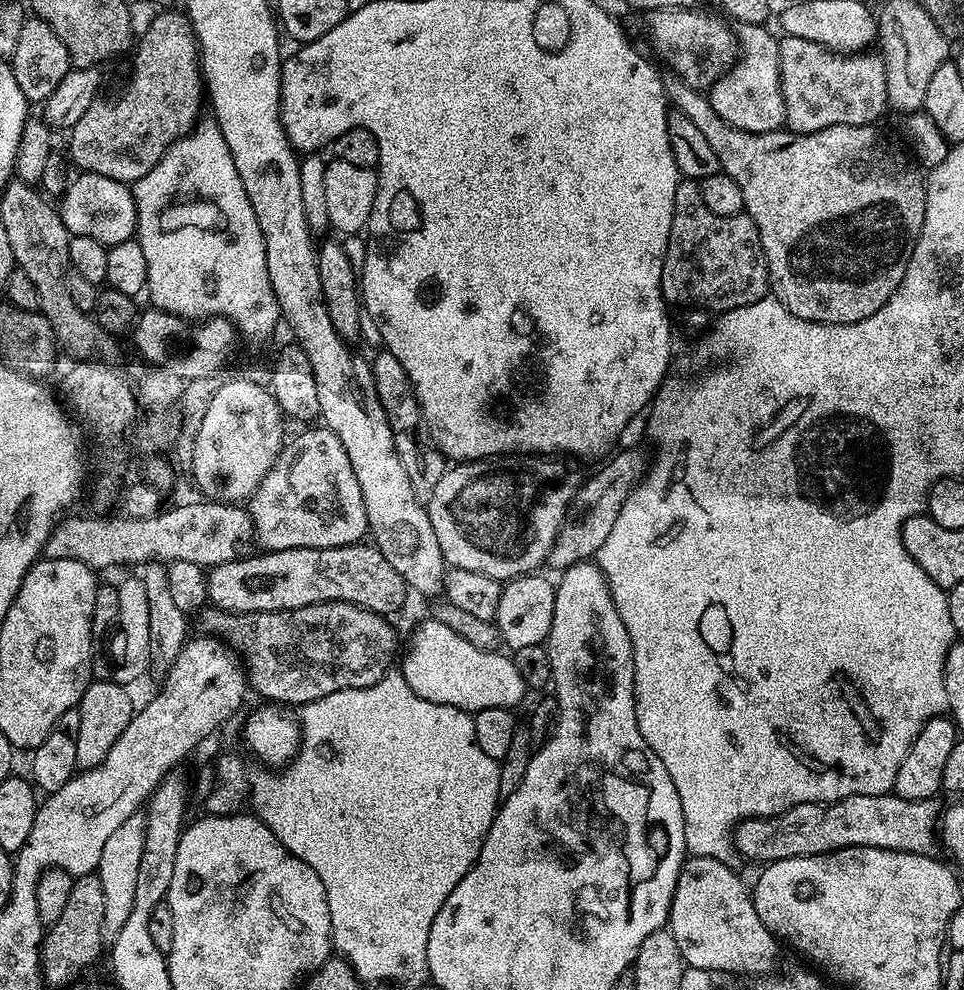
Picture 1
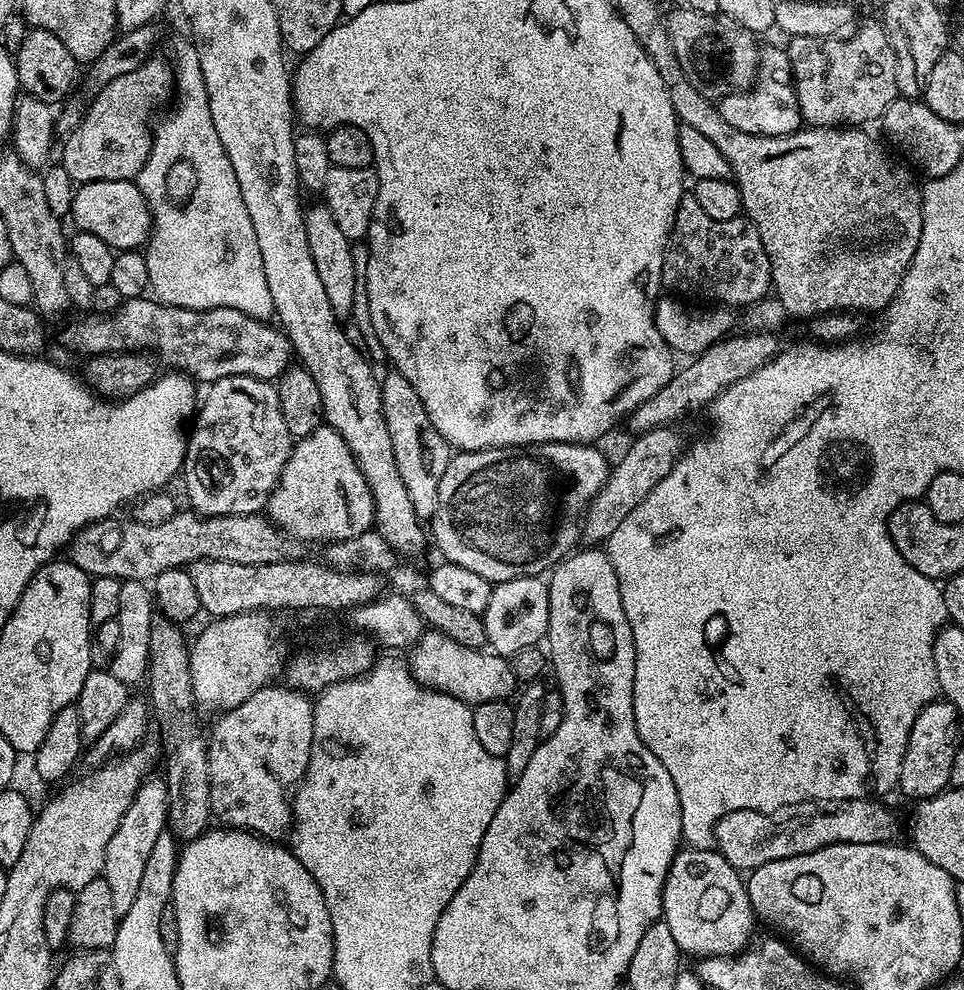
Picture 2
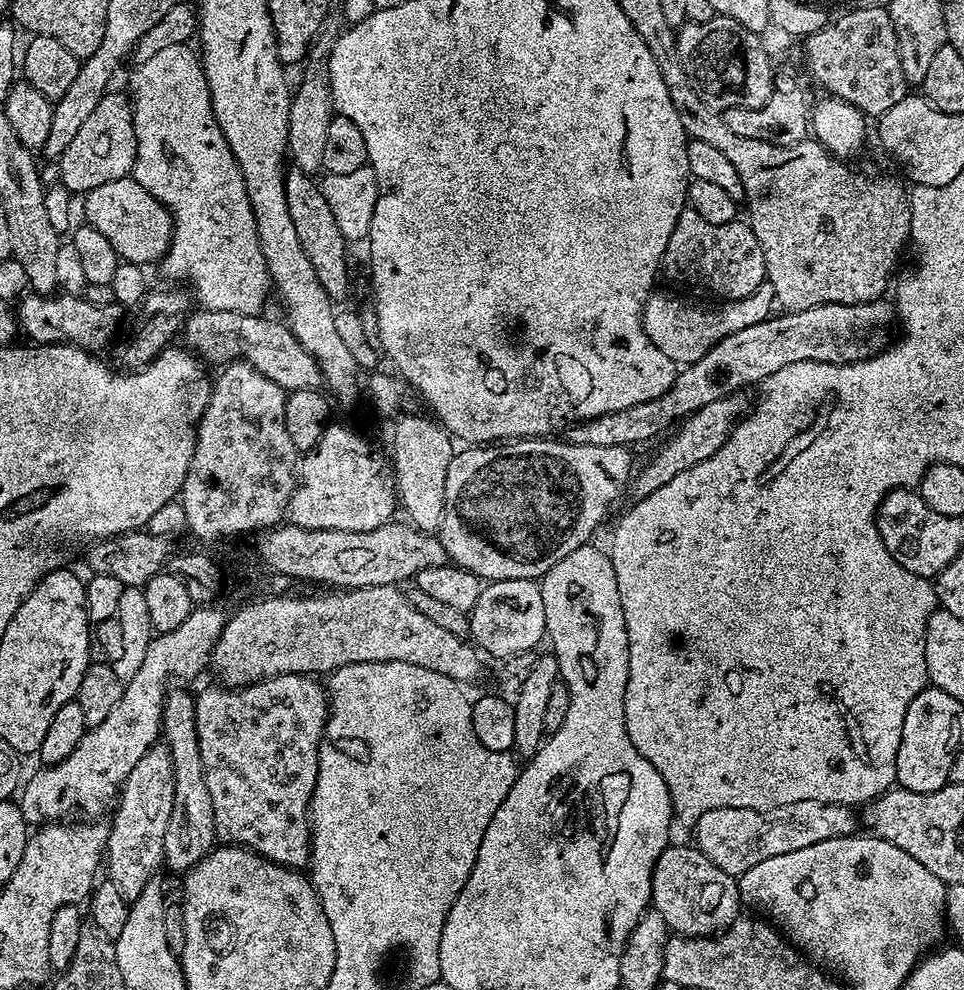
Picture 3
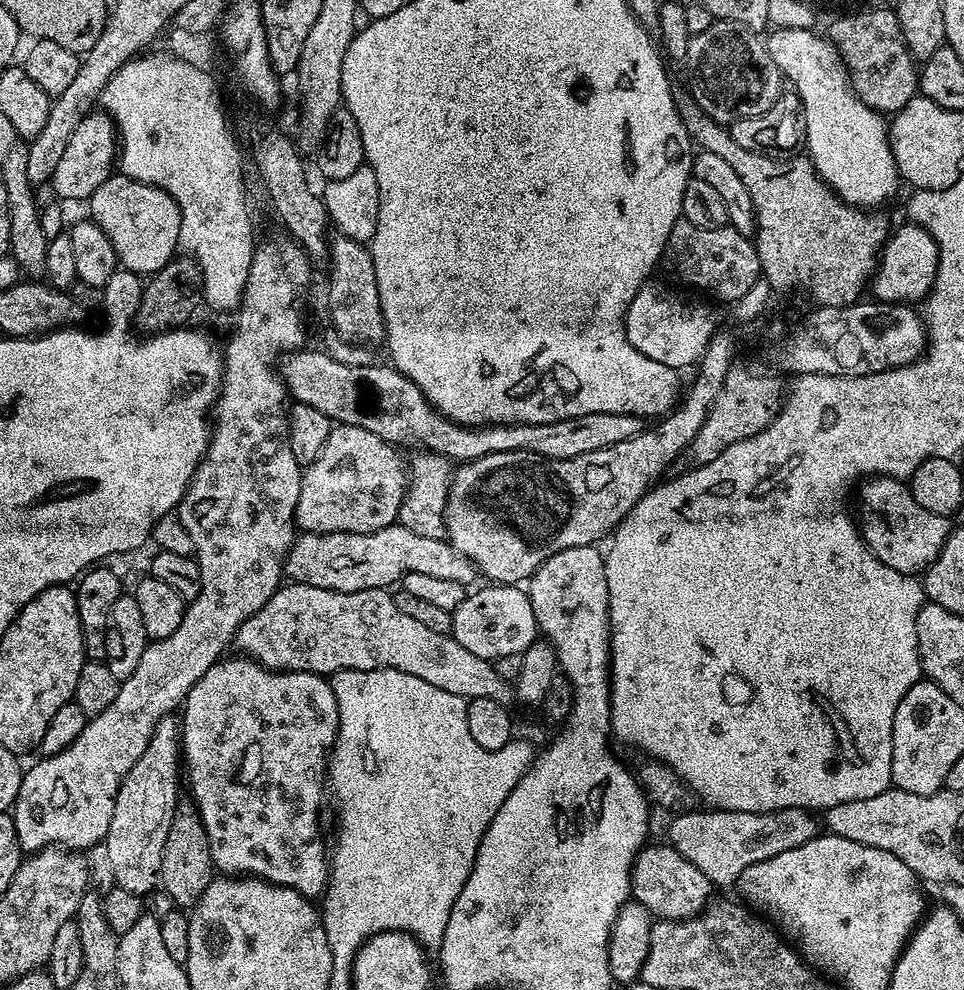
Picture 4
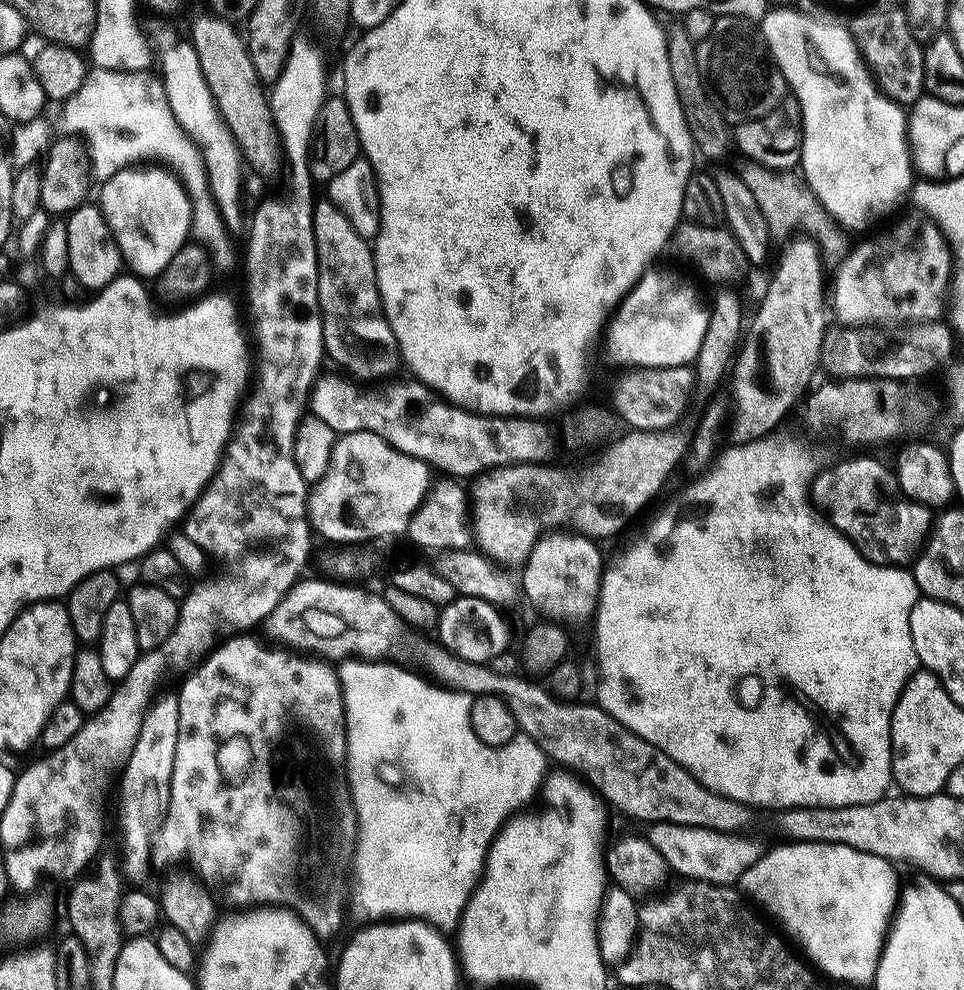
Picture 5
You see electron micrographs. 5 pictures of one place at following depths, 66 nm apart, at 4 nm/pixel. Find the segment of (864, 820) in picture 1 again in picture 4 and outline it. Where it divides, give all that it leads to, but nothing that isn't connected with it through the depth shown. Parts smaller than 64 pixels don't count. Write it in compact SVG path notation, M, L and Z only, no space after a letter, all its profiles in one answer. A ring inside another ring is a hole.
M783 808L783 810L781 810L781 812L725 812L723 810L704 810L704 811L708 811L708 812L684 812L684 811L681 811L679 814L676 814L676 815L681 814L681 816L676 816L673 818L672 825L670 825L668 828L668 836L669 837L667 836L667 839L670 841L672 847L676 848L678 850L678 854L682 854L682 858L686 858L690 862L694 862L694 866L698 866L698 870L702 870L702 874L706 874L706 878L708 880L711 880L713 885L716 885L716 886L720 886L720 884L728 884L728 886L735 885L736 879L738 879L738 877L742 874L742 870L746 870L746 866L754 866L754 862L766 862L770 858L774 858L774 854L782 854L782 850L794 850L794 846L802 846L806 842L810 842L812 839L814 839L814 837L816 837L816 835L818 835L817 817L815 820L815 818L812 817L815 815L813 815L813 813L811 811L809 811L809 809L807 809L807 808Z

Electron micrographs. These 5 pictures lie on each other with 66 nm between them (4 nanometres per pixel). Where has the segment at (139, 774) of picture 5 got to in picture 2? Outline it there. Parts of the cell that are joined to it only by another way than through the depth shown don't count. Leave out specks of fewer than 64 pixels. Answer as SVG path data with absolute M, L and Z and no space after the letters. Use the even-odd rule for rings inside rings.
M149 778L142 781L126 814L122 814L122 822L118 822L118 830L114 830L114 838L110 838L110 842L106 846L102 878L106 882L106 886L110 886L110 895L114 901L114 910L117 916L124 916L126 910L130 910L134 898L138 895L138 885L142 882L146 858L150 858L150 850L154 850L154 842L158 842L160 833L165 831L167 823L167 779Z

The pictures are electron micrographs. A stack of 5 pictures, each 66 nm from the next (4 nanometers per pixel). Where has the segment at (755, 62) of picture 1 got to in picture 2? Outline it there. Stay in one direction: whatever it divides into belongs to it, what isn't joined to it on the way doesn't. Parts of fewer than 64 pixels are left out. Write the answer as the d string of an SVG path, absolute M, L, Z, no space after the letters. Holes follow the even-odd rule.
M783 47L760 49L760 65L756 71L756 81L747 92L736 92L732 96L723 96L718 102L722 118L734 126L734 130L742 130L746 134L759 136L785 136L798 132L802 127L800 107L796 91L792 85L792 67L788 61L788 53Z

